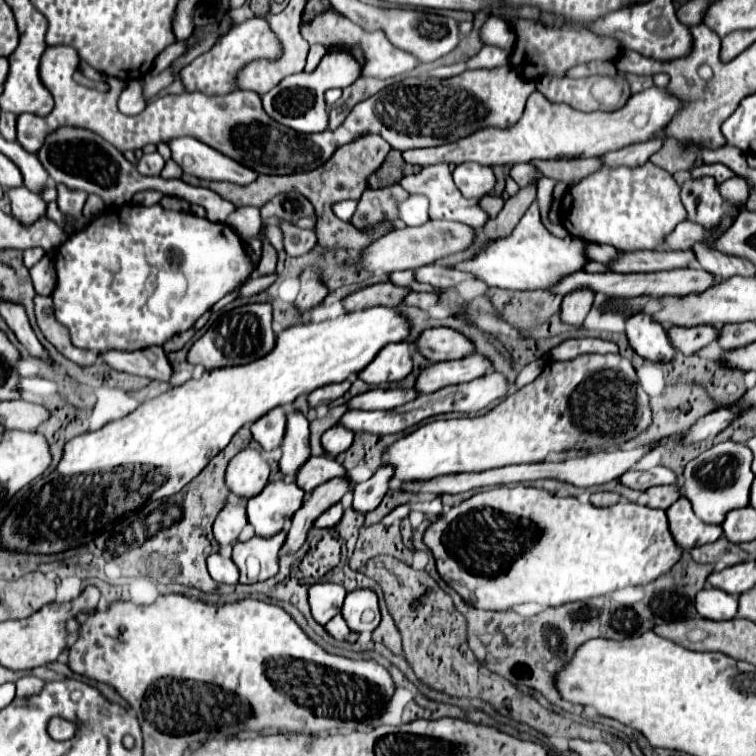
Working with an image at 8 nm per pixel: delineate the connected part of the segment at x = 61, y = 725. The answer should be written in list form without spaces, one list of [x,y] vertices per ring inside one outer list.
[[[51,718],[47,724],[47,734],[53,740],[69,740],[75,734],[75,724],[65,718]]]

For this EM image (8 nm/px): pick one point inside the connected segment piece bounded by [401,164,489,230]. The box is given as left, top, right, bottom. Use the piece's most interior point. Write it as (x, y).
(435, 183)

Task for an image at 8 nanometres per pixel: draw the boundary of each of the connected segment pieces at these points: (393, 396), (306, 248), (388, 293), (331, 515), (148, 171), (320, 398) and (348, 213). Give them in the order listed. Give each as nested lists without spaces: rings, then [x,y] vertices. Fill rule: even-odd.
[[[369,390],[365,394],[359,394],[347,402],[347,410],[391,410],[397,406],[403,406],[405,402],[415,400],[419,394],[411,390]]]
[[[283,224],[281,230],[283,230],[285,252],[289,256],[303,256],[317,246],[317,238],[313,230],[301,230],[293,224]]]
[[[391,282],[373,284],[373,286],[367,286],[367,288],[363,288],[359,292],[353,292],[349,296],[349,312],[371,308],[371,306],[389,306],[389,308],[395,308],[395,306],[403,304],[403,300],[405,300],[405,296],[409,292],[411,292],[411,288],[395,286]]]
[[[335,504],[331,506],[327,512],[323,512],[317,520],[315,520],[315,528],[329,528],[329,526],[335,526],[343,516],[343,506],[341,504]]]
[[[159,152],[155,154],[143,154],[143,158],[137,162],[137,170],[143,176],[159,176],[163,170],[163,158],[159,156]]]
[[[345,380],[345,382],[339,382],[339,384],[327,384],[323,388],[317,388],[309,394],[309,406],[315,408],[317,404],[329,404],[329,402],[341,398],[349,390],[349,386],[351,386],[351,382]]]
[[[341,200],[341,202],[333,204],[331,208],[333,208],[333,212],[335,212],[337,218],[349,222],[349,218],[353,216],[353,212],[355,212],[355,208],[357,208],[357,200]]]

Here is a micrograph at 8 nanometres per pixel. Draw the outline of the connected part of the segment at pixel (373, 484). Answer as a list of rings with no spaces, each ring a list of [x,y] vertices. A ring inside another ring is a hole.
[[[383,464],[377,468],[377,472],[369,480],[357,484],[353,490],[353,494],[355,494],[353,508],[363,514],[367,514],[369,510],[375,510],[389,490],[389,480],[393,476],[393,470],[395,468]]]

